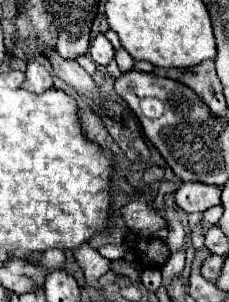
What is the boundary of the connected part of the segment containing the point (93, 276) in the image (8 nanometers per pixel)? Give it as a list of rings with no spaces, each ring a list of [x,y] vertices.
[[[81,245],[73,251],[75,263],[83,269],[85,281],[89,285],[95,285],[99,281],[101,275],[105,275],[109,271],[109,261],[105,261],[95,249],[91,249],[89,245]]]

